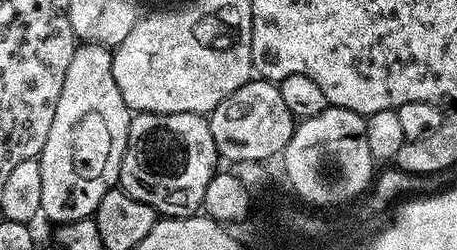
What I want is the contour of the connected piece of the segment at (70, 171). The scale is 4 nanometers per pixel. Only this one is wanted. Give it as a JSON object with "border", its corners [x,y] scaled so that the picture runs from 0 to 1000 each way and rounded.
{"border":[[[171,180],[142,284],[133,400],[116,448],[107,560],[81,636],[90,672],[90,856],[112,896],[206,860],[230,768],[260,724],[265,640],[291,536],[291,456],[247,320],[245,204],[221,180]]]}

